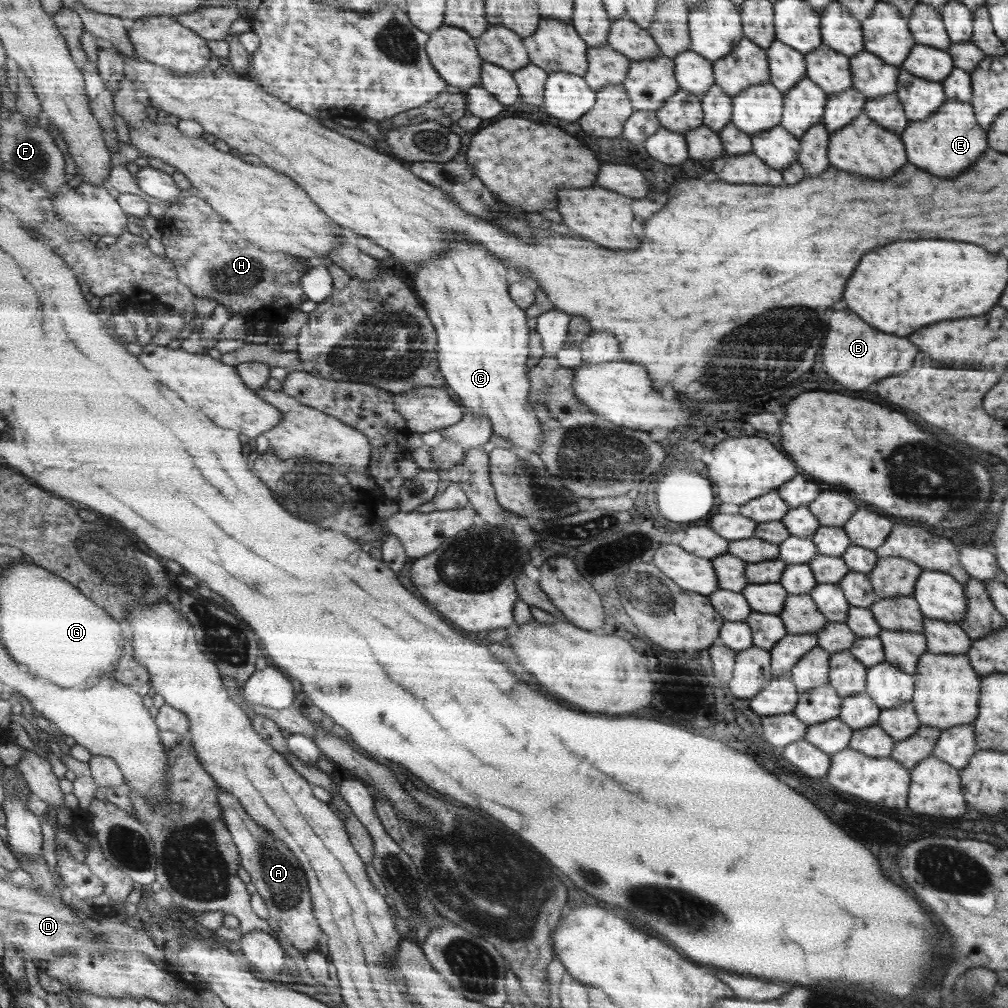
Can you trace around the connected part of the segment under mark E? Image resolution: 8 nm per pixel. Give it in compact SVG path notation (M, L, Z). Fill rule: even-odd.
M947 100L941 108L925 121L912 122L902 132L902 138L906 138L906 150L910 150L910 164L922 170L930 170L930 174L954 178L974 166L984 150L988 150L988 134L976 124L973 105Z

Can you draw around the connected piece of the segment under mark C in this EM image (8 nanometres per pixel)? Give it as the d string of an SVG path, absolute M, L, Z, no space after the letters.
M452 238L450 250L436 258L434 262L418 268L418 274L413 277L414 289L428 310L429 318L437 331L437 361L441 373L445 377L446 388L465 409L465 412L486 416L493 423L493 434L510 440L514 449L528 450L523 460L528 462L530 456L541 453L545 435L542 434L540 421L534 413L533 403L530 402L529 372L526 368L528 360L528 334L526 313L517 303L510 300L506 286L506 266L496 255L480 248L480 244L468 244L466 240Z

